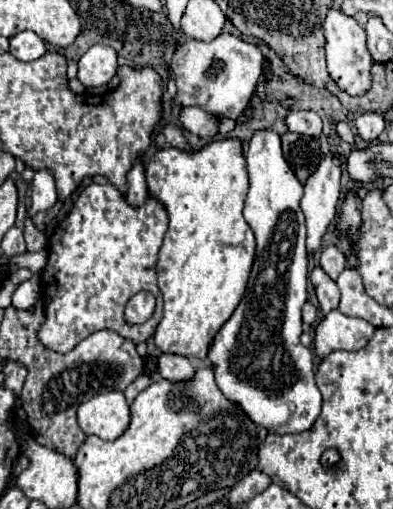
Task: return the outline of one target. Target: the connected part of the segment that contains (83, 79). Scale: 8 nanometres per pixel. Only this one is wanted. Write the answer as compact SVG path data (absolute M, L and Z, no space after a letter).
M92 45L78 61L78 79L84 87L104 87L116 69L116 51L106 45Z

